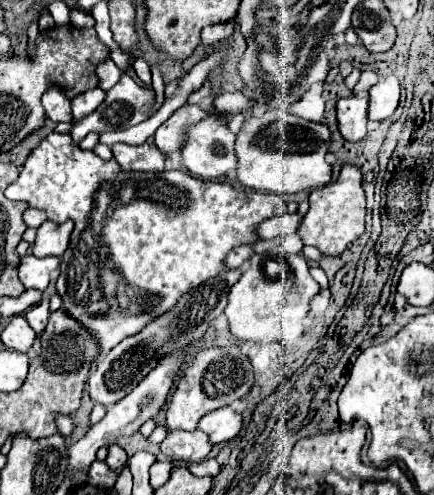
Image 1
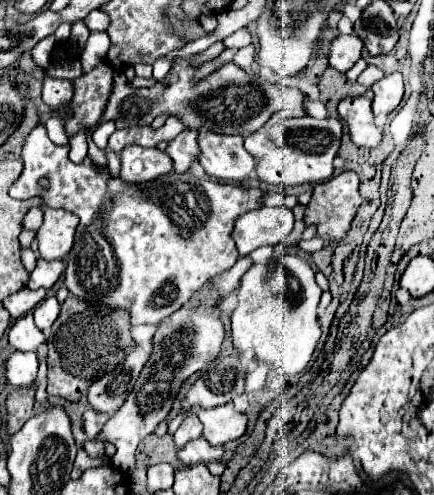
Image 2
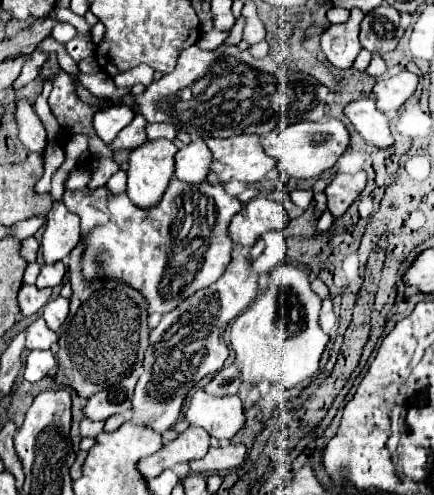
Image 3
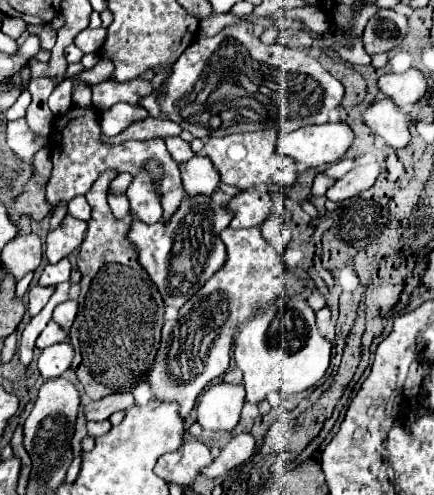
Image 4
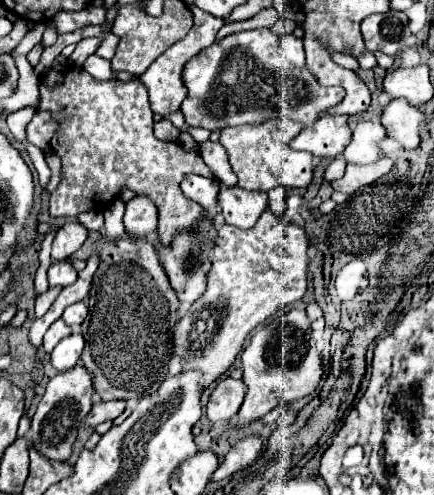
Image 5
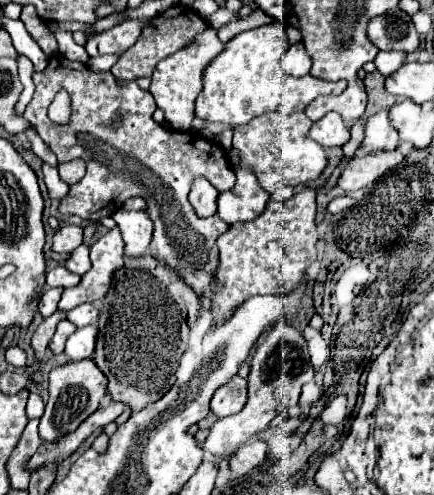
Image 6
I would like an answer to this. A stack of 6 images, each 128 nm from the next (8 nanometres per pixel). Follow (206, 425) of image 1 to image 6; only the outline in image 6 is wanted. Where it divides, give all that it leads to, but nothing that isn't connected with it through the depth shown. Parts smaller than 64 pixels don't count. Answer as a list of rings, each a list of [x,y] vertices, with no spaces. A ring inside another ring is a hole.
[[[234,376],[228,384],[224,384],[222,388],[214,392],[210,410],[218,418],[224,418],[224,416],[240,412],[244,404],[246,404],[246,380],[240,376]]]

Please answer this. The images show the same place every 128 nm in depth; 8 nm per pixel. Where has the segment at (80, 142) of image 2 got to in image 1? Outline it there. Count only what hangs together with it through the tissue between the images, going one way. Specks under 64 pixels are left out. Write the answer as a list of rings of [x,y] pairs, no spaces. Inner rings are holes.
[[[122,74],[118,84],[112,86],[106,92],[106,100],[92,114],[88,114],[86,118],[72,124],[72,132],[70,132],[72,140],[78,144],[90,132],[102,134],[102,132],[110,132],[110,130],[126,130],[130,126],[136,126],[136,124],[140,124],[140,122],[144,122],[148,118],[148,112],[150,112],[152,104],[154,104],[154,90],[142,88],[128,74]],[[222,92],[212,102],[216,114],[238,114],[250,106],[250,100],[242,92]]]

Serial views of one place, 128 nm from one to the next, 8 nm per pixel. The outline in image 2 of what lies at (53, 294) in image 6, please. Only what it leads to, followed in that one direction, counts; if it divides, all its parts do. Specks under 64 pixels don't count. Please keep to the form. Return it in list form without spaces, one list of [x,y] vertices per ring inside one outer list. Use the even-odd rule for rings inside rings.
[[[24,288],[24,290],[20,290],[20,292],[16,292],[16,294],[8,296],[8,298],[4,298],[2,304],[10,312],[12,318],[20,318],[20,316],[28,314],[40,300],[44,300],[44,296],[46,296],[44,288],[40,288],[40,290],[28,290],[28,288]]]

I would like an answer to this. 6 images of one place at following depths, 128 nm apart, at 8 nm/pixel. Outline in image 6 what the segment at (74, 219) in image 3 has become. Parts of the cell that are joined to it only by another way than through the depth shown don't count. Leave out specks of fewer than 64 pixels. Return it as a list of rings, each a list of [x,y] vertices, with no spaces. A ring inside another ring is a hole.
[[[66,224],[66,226],[62,226],[62,228],[56,230],[52,250],[58,252],[58,254],[70,254],[70,252],[76,250],[82,242],[84,242],[84,228],[82,228],[82,226]]]

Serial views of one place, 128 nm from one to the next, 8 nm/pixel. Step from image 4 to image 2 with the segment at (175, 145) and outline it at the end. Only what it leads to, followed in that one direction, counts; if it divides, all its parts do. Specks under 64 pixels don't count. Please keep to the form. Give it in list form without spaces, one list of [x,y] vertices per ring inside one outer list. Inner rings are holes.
[[[126,146],[120,152],[120,178],[126,182],[148,182],[172,170],[172,160],[158,148],[142,148],[142,146]]]

